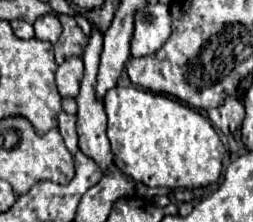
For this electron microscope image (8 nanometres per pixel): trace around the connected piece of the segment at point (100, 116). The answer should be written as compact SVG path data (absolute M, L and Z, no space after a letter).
M94 28L92 36L90 36L90 44L86 46L86 52L82 56L84 60L84 78L80 82L80 94L76 96L78 102L78 122L76 122L76 130L78 130L78 144L80 150L84 154L88 154L90 158L94 158L102 170L108 170L108 166L112 164L114 156L110 152L110 142L106 136L106 112L104 112L104 100L96 96L96 74L98 74L98 62L100 62L100 52L102 52L102 34Z

